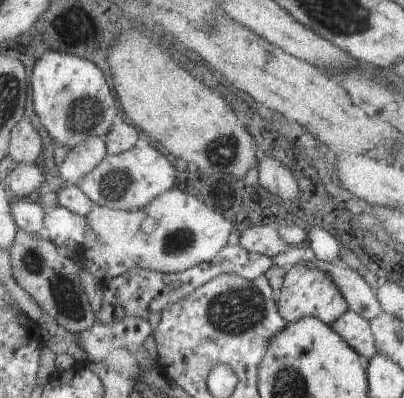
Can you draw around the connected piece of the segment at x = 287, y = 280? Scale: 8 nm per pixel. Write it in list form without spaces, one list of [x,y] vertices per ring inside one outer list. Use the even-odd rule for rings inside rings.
[[[316,260],[296,263],[287,267],[284,275],[284,287],[277,301],[278,312],[289,324],[300,322],[308,316],[318,317],[324,324],[334,323],[349,311],[349,304],[329,274],[317,267]]]

